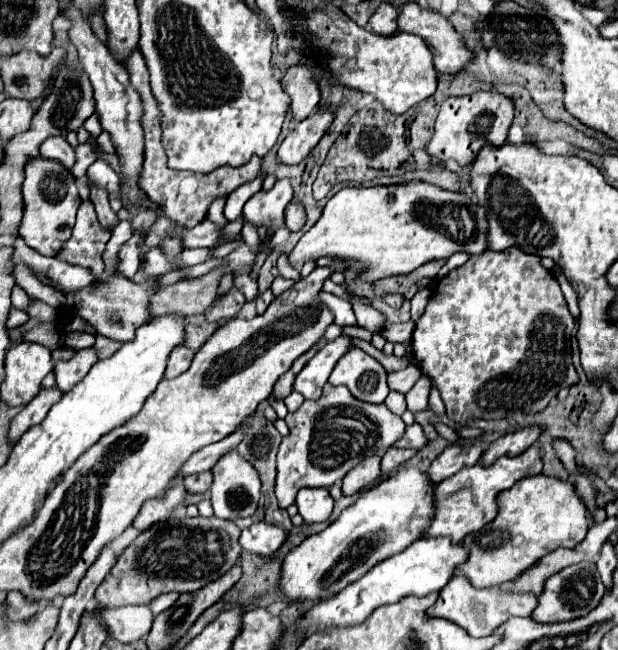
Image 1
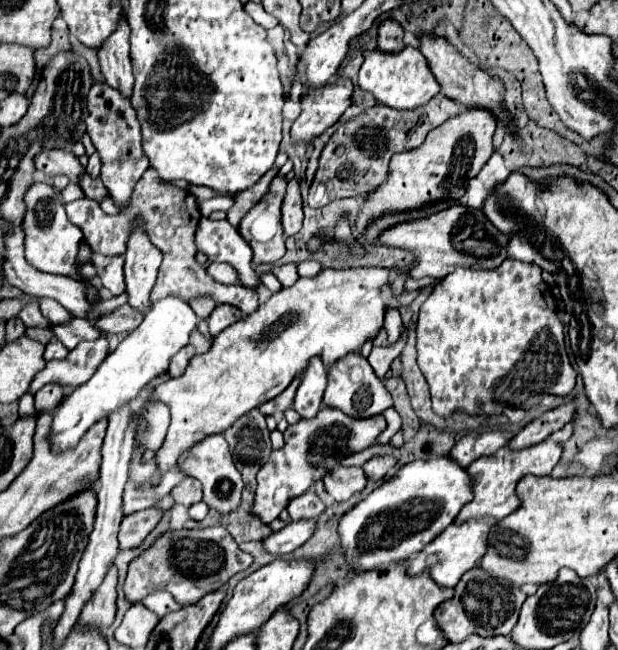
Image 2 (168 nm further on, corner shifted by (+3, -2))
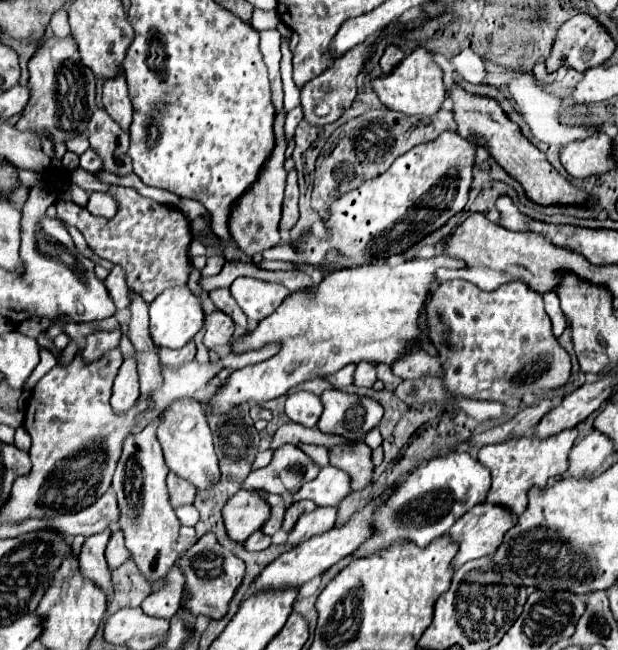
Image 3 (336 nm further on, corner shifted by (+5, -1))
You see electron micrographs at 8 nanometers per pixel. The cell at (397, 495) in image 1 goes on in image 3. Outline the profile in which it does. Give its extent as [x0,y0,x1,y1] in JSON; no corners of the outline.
[375,448,491,548]

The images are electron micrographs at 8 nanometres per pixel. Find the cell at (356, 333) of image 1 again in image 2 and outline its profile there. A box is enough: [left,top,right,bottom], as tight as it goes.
[367,327,409,379]

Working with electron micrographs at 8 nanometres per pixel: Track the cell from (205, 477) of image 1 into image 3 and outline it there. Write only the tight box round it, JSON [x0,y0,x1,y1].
[167,474,197,508]

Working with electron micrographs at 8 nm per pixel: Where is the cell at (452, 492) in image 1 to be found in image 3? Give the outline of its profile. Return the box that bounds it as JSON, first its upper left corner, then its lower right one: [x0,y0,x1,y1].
[477,430,577,514]

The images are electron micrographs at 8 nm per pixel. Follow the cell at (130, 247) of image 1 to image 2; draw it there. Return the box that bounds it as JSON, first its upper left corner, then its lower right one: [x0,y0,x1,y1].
[91,253,125,295]

